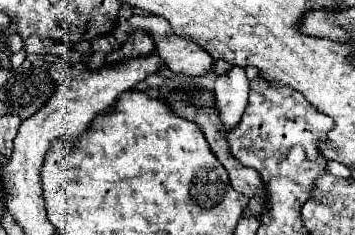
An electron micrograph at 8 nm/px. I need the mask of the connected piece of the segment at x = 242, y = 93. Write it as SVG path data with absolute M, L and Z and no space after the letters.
M233 65L223 75L217 75L215 95L225 129L235 127L247 107L247 95L249 95L249 79L243 67Z

